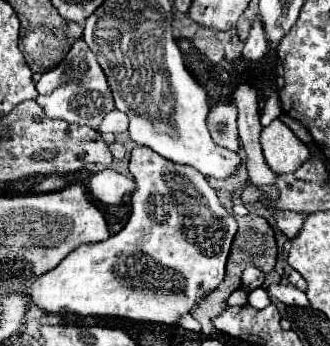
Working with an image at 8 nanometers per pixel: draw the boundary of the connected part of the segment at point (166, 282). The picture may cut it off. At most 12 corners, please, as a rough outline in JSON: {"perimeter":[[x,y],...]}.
{"perimeter":[[136,146],[130,220],[20,292],[54,314],[176,324],[236,220]]}

